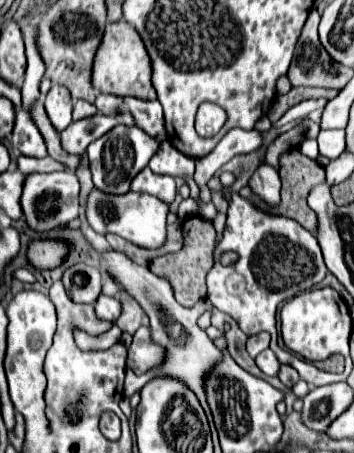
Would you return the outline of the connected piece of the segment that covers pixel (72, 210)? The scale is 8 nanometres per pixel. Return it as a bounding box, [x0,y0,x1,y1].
[20,171,80,231]

